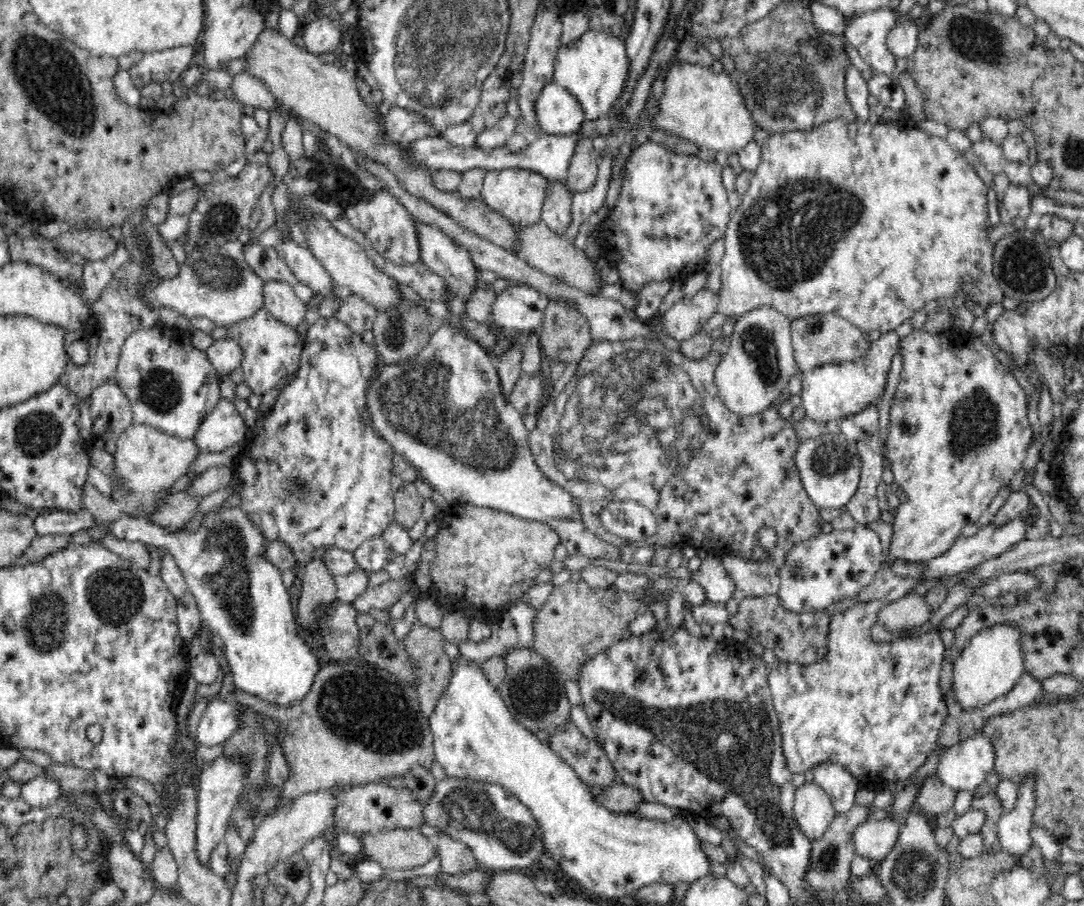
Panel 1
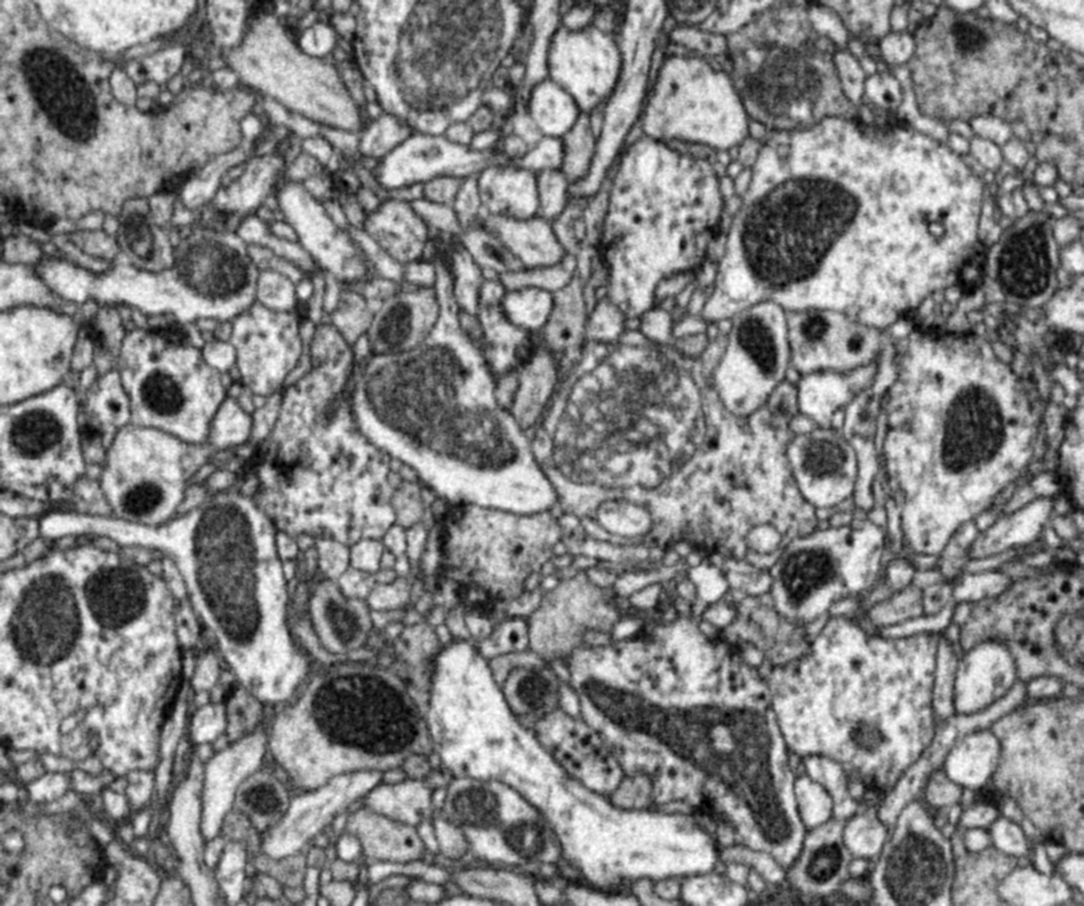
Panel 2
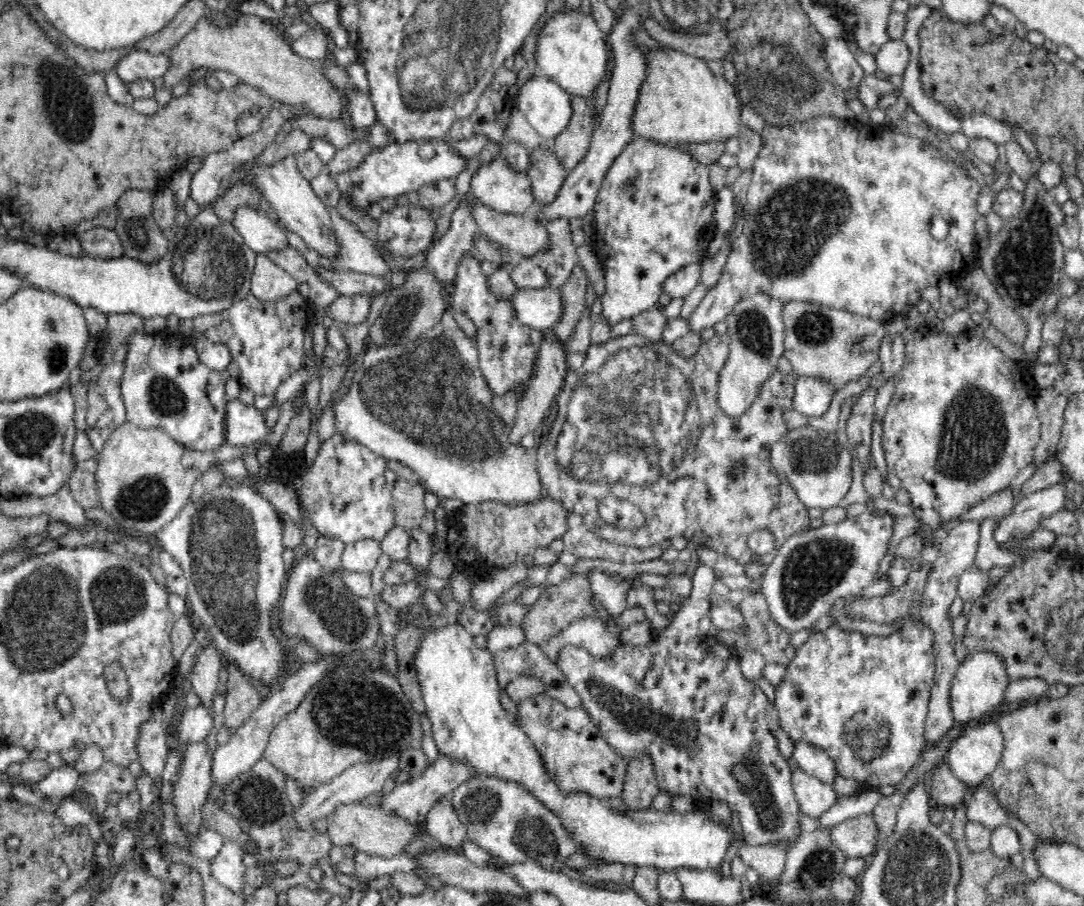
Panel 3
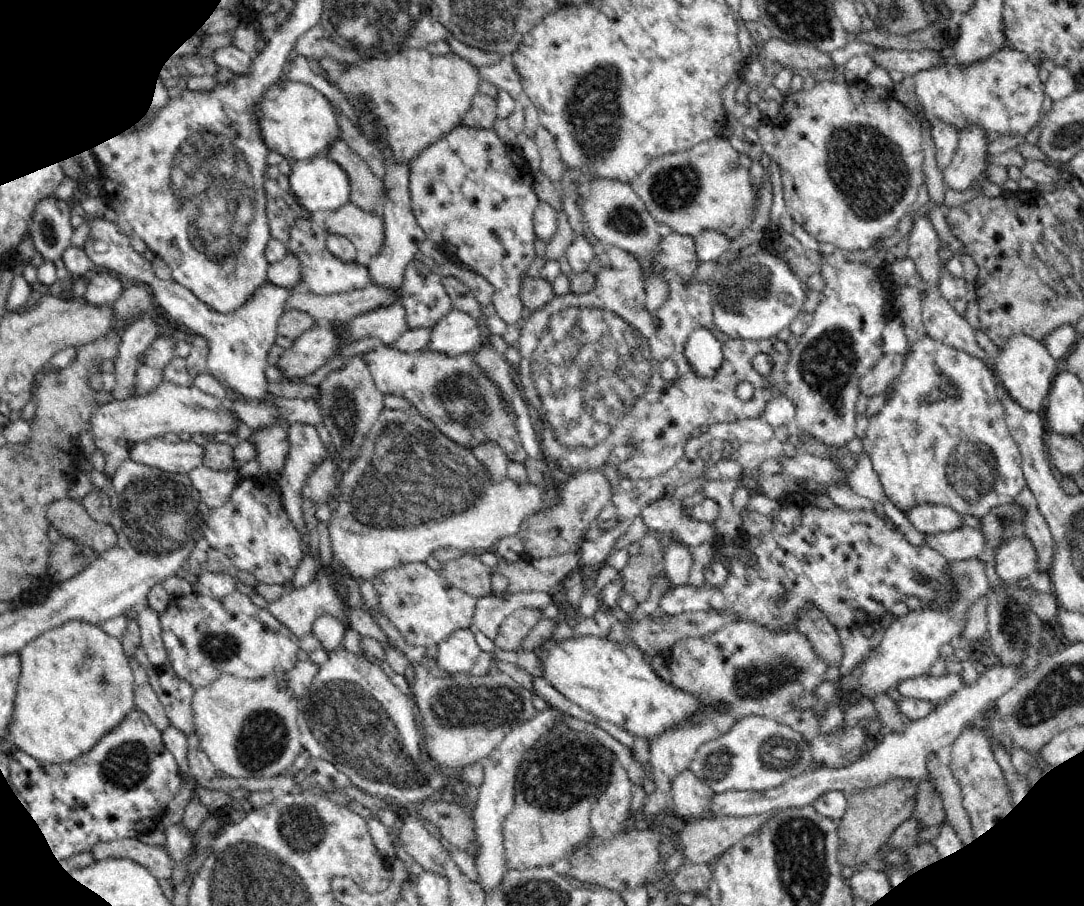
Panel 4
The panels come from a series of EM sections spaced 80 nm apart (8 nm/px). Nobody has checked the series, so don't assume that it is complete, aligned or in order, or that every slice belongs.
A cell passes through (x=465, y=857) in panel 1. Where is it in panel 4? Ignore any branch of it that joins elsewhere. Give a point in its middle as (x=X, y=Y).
(x=691, y=795)

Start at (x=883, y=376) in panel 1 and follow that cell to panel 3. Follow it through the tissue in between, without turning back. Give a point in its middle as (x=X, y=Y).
(x=812, y=397)

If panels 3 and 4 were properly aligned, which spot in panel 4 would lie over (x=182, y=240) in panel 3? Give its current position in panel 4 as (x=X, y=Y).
(x=128, y=513)

